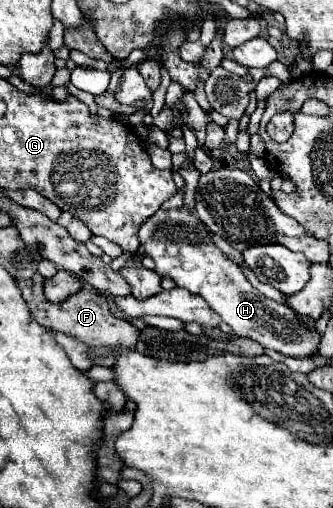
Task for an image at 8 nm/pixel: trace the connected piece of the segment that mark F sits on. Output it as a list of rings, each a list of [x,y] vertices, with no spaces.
[[[35,274],[33,278],[19,282],[23,298],[25,298],[29,310],[33,312],[33,318],[39,324],[43,324],[45,328],[49,328],[53,332],[63,332],[63,334],[75,336],[81,342],[89,344],[89,346],[125,346],[125,348],[135,348],[135,344],[139,340],[139,330],[133,324],[125,322],[125,320],[113,318],[111,312],[105,306],[105,298],[101,298],[101,296],[93,294],[91,290],[83,288],[77,294],[71,294],[65,300],[65,304],[51,304],[43,294],[43,282],[45,282],[45,278],[41,274]]]

